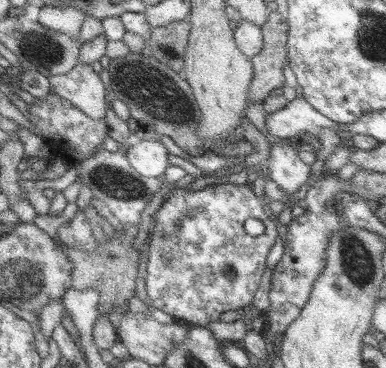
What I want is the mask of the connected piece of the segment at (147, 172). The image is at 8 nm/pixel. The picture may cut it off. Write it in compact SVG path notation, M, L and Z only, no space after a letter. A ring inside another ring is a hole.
M142 140L132 145L125 155L130 166L142 176L158 177L169 167L168 150L160 140Z

